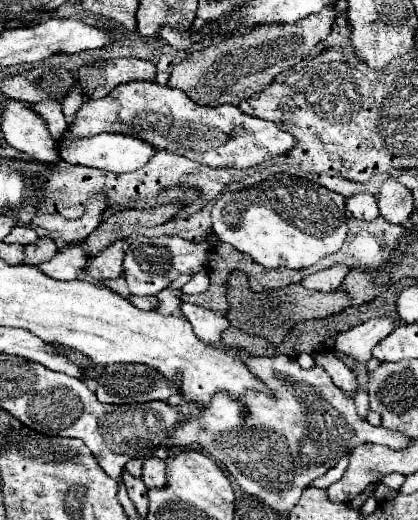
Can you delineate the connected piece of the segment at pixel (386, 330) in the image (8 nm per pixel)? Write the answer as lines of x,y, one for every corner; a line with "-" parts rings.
368,319
362,325
344,331
338,335
336,339
336,351
352,355
356,359
356,377
360,383
360,389
354,397
356,403
356,411
362,419
366,419
368,415
368,371
366,371
366,361
372,357
372,347
382,341
384,337
388,337
394,329
398,327
398,323
394,319

